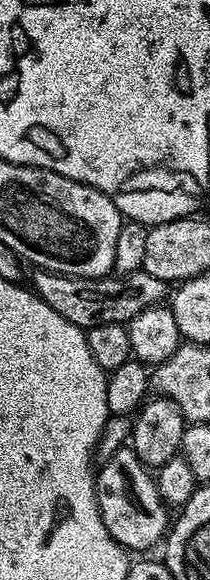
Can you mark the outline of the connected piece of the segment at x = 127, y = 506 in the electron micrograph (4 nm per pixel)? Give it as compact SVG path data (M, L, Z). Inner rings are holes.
M125 448L112 459L111 464L96 471L97 503L107 532L128 551L149 550L166 537L171 526L171 514L159 496L156 477L150 467L138 464L137 454Z

